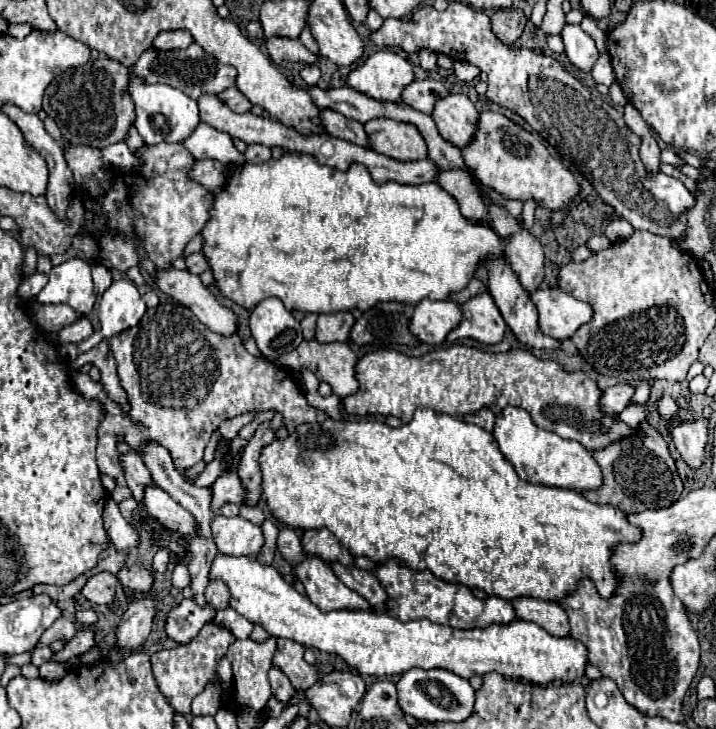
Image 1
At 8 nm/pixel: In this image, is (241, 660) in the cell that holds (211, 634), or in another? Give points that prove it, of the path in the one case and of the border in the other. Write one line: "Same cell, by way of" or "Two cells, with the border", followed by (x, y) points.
Two cells, with the border (235, 639), (228, 647), (227, 658), (231, 663), (233, 671), (235, 700), (237, 700), (237, 704), (240, 707)

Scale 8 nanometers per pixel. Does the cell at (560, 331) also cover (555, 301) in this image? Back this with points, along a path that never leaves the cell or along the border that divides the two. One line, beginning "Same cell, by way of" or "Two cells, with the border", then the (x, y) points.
Same cell, by way of (556, 316)

